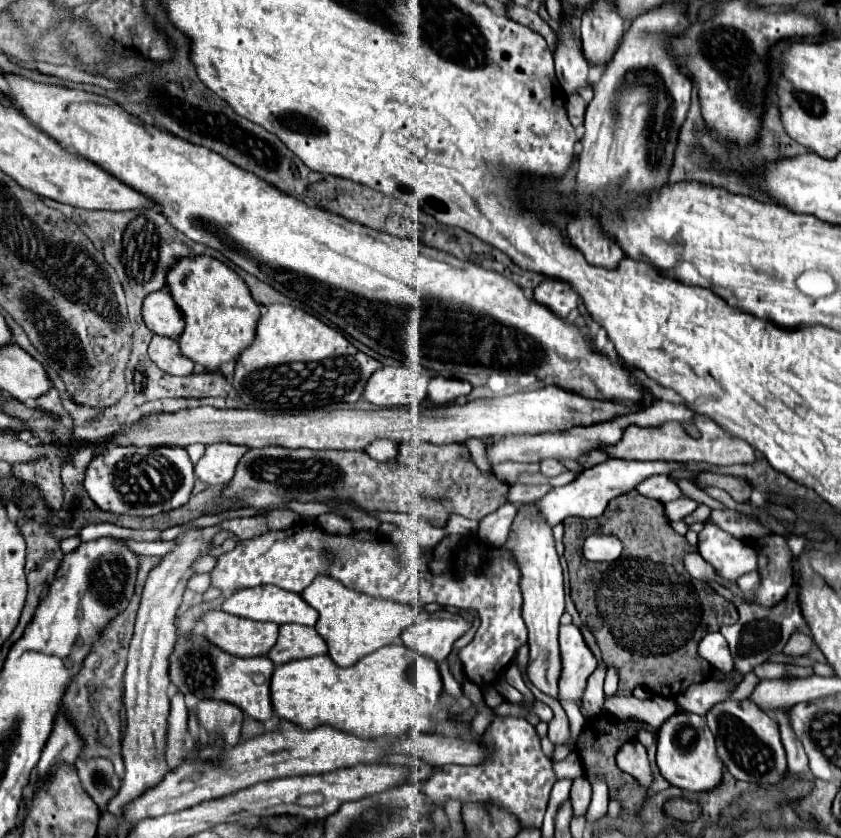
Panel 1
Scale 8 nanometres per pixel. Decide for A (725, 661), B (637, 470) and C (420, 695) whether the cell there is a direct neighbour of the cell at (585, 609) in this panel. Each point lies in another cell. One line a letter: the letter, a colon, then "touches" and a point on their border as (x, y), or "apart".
A: touches (698, 652)
B: touches (602, 512)
C: apart

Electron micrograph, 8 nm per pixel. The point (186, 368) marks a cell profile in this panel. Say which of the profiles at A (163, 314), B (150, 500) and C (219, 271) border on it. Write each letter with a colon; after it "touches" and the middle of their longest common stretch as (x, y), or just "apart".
A: touches (165, 336)
B: apart
C: touches (183, 353)

